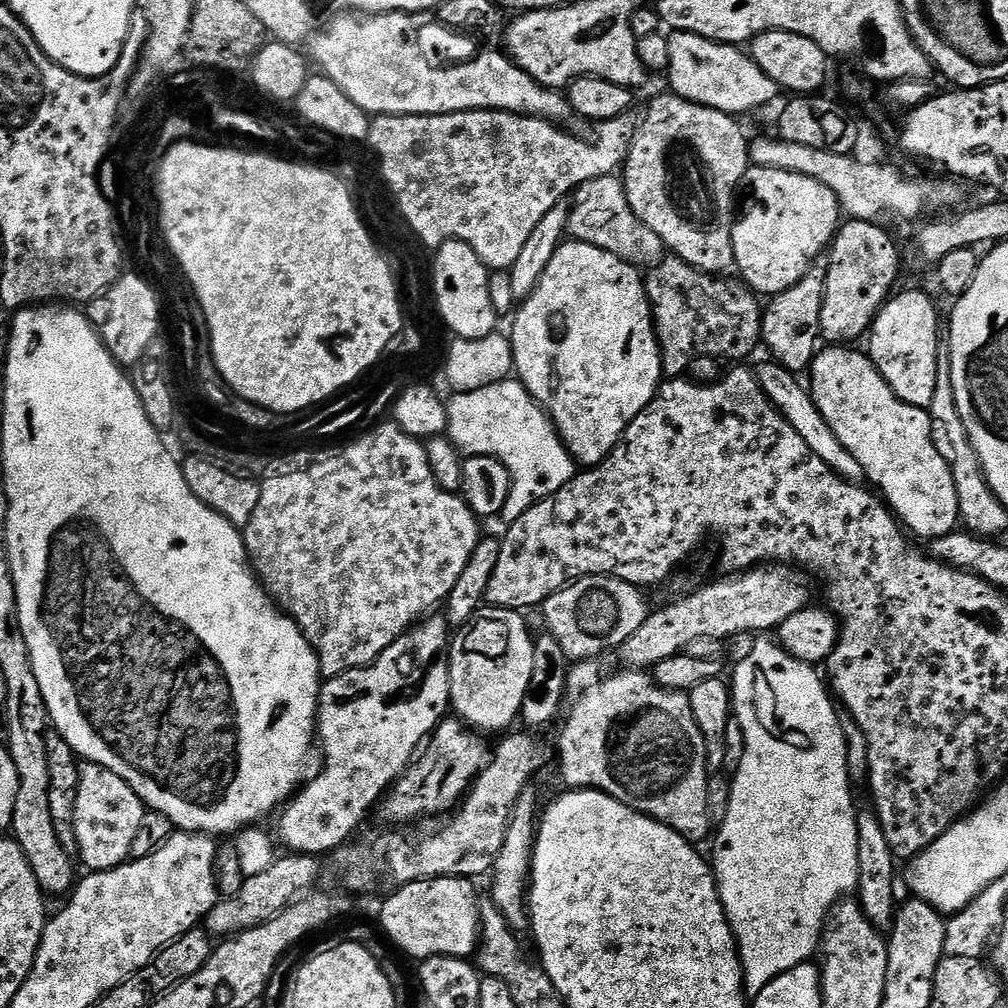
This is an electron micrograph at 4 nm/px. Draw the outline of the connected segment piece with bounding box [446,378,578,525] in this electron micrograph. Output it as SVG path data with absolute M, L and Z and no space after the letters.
M509 378L502 382L494 382L494 386L482 386L482 390L473 392L458 392L447 401L448 406L448 431L446 433L452 445L465 457L492 456L506 466L506 470L512 479L510 486L510 498L506 498L506 506L502 513L505 525L513 524L536 501L545 500L550 494L562 490L566 482L570 482L578 471L578 465L572 455L566 450L566 446L556 433L547 411L537 404L531 394L525 390L519 379Z

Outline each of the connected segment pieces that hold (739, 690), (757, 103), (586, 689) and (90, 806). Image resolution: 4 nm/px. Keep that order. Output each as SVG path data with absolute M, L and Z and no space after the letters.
M760 638L760 639L757 639L757 640L760 640L760 641L758 641L758 642L757 642L757 644L756 644L756 645L754 645L754 646L753 646L753 648L752 648L752 649L750 649L750 650L749 650L749 652L748 652L748 657L746 657L746 658L745 658L745 660L744 660L744 661L742 661L742 662L741 662L741 664L740 664L740 665L738 665L738 666L737 666L737 668L736 668L736 673L734 673L734 674L733 674L733 676L732 676L732 680L731 680L731 679L730 679L730 687L731 687L731 690L732 690L732 710L733 710L733 713L734 713L734 720L735 720L735 723L736 723L736 724L737 724L737 725L738 725L738 724L739 724L739 723L740 723L740 732L741 732L741 734L742 734L742 735L744 735L744 753L742 753L742 754L741 754L741 756L740 756L740 765L738 765L738 766L737 766L737 768L736 768L736 776L735 776L735 774L734 774L734 775L733 775L733 776L732 776L732 777L731 777L731 786L732 786L732 793L731 793L731 794L730 794L730 802L729 802L729 809L728 809L728 811L727 811L727 813L726 813L726 818L725 818L725 820L724 820L724 821L723 821L723 822L721 822L721 824L719 824L719 825L718 825L718 831L717 831L717 832L716 832L716 833L715 833L715 836L716 836L716 835L717 835L717 836L716 836L716 864L715 864L715 860L714 860L714 875L715 875L715 877L716 877L716 888L717 888L717 890L718 890L718 891L720 891L720 901L721 901L721 902L722 902L722 906L723 906L723 907L724 907L724 913L725 913L725 914L726 914L726 918L727 918L727 919L728 919L728 921L729 921L729 922L730 922L730 926L731 926L731 927L732 927L732 933L733 933L733 934L734 934L734 935L735 935L735 936L736 936L736 947L737 947L737 948L739 948L739 950L740 950L740 964L741 964L741 965L742 965L742 967L743 967L743 968L744 968L744 991L745 991L745 993L747 993L747 995L748 995L748 996L749 996L749 997L752 997L752 998L755 998L755 996L757 996L757 995L758 995L758 994L759 994L759 992L761 992L761 991L762 991L762 990L766 990L766 986L770 986L770 982L774 982L774 978L778 978L778 974L786 974L786 970L794 970L794 966L798 966L798 965L799 965L799 964L806 964L806 963L809 963L809 961L811 961L811 960L812 960L812 959L813 959L813 957L812 957L812 955L813 955L813 956L814 956L814 957L815 957L815 956L816 956L816 955L817 955L817 952L818 952L818 949L819 949L819 947L820 947L820 945L821 945L821 943L822 943L822 937L823 937L823 935L824 935L824 930L825 930L825 927L826 927L826 921L827 921L827 920L828 920L828 919L829 919L829 917L831 917L831 914L832 914L832 909L833 909L833 908L835 908L835 907L836 907L836 905L837 905L837 904L839 904L839 903L840 903L840 901L841 901L841 900L843 900L843 899L845 899L845 898L848 898L848 897L851 897L851 896L852 896L852 895L853 895L853 893L855 893L855 890L856 890L856 883L857 883L857 882L858 882L858 826L857 826L857 825L856 825L856 813L857 813L857 811L858 811L858 808L857 808L857 805L856 805L856 806L854 806L854 805L852 805L852 792L854 792L854 785L853 785L853 784L852 784L852 782L851 782L851 778L850 778L850 774L849 774L849 773L848 773L848 770L847 770L847 742L846 742L846 738L845 738L845 737L844 737L844 736L843 736L843 734L842 734L842 726L838 726L838 708L837 708L837 705L836 705L836 704L835 704L835 703L834 703L834 700L833 700L833 697L832 697L832 696L831 696L831 695L830 695L830 692L829 692L829 689L828 689L828 688L827 688L827 687L826 687L826 684L825 684L825 681L824 681L824 680L823 680L823 679L822 679L822 676L821 676L821 680L822 680L822 681L820 681L820 676L819 676L819 674L818 674L818 673L816 673L816 672L819 672L819 671L817 671L817 669L816 669L816 668L815 668L815 667L813 667L813 665L811 665L811 664L803 664L803 663L802 663L802 662L798 662L798 658L794 658L794 657L793 657L793 656L791 656L791 654L790 654L790 653L788 653L788 651L786 651L786 650L785 650L785 649L784 649L784 648L782 648L782 647L780 647L780 645L779 645L779 643L777 643L777 641L776 641L776 640L775 640L775 639L772 639L772 638Z
M672 32L668 36L668 45L670 62L666 79L672 87L669 89L673 96L739 117L740 112L764 108L776 95L781 95L781 88L766 78L751 55L737 45L714 42L689 32Z
M596 660L576 662L568 674L567 699L571 704L576 701L560 732L561 778L572 790L604 792L635 812L670 826L690 842L706 839L714 828L707 812L708 751L687 695L659 687L647 671L619 670L603 676L598 665Z
M87 762L79 765L77 801L74 805L74 829L78 840L78 858L88 867L89 873L108 872L119 864L127 864L134 846L134 838L138 838L138 830L142 826L142 818L146 811L142 798L134 794L130 782L118 778L114 770L106 770L106 766L98 766Z

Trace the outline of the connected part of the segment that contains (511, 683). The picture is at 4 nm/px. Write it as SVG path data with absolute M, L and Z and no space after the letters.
M481 607L480 611L451 637L448 669L452 695L450 708L459 719L481 734L500 731L503 733L511 729L511 724L517 723L520 707L526 698L526 686L530 686L530 673L534 670L534 636L524 624L523 615L511 608Z

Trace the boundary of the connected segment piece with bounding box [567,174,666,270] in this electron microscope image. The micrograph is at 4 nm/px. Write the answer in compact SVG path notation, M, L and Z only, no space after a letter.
M616 174L594 178L576 189L568 213L567 235L590 246L598 246L641 270L655 268L666 256L662 238L658 238L638 214L634 214L626 198L624 181Z

